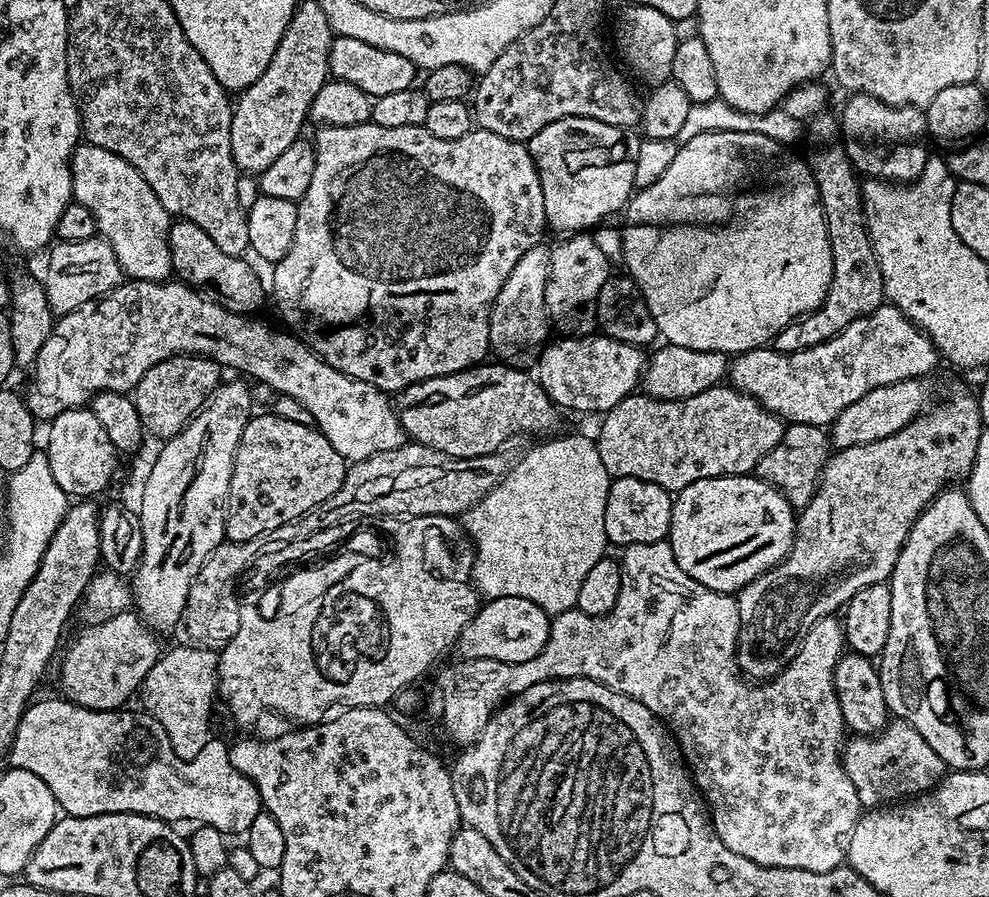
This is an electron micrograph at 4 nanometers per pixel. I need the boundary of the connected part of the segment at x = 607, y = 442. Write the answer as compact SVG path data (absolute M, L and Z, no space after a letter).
M717 386L681 400L656 400L647 394L633 394L603 413L601 420L604 421L600 424L600 436L595 437L595 442L609 477L642 478L662 486L669 494L678 493L702 478L755 473L761 458L778 446L786 427L785 421L762 407L754 397L731 386Z

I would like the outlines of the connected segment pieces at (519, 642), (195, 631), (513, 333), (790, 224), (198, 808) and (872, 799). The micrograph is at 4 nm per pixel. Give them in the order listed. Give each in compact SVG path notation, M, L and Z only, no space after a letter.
M494 598L485 599L476 612L474 618L465 626L456 641L455 651L460 651L459 659L466 660L497 660L503 664L521 664L530 662L544 649L548 635L552 629L549 613L543 612L534 602L526 598Z
M225 539L206 558L202 570L198 570L195 582L191 584L187 592L187 604L184 607L184 627L189 636L197 645L219 650L228 644L230 638L238 632L238 626L244 619L240 612L240 602L234 590L236 579L243 574L264 551L260 548L259 541L247 540L246 542L234 542Z
M543 243L535 244L522 258L518 258L518 266L510 270L510 278L502 286L498 298L492 303L492 318L490 320L490 342L491 351L497 352L499 359L506 365L514 368L527 369L528 364L535 365L540 359L540 353L549 339L548 328L550 329L550 317L546 306L546 282L550 274L550 262L552 253Z
M707 132L706 134L698 134L698 138L690 138L690 142L679 145L677 154L674 157L674 162L672 162L669 168L666 169L666 172L660 180L654 182L653 185L639 189L639 191L633 195L632 199L628 201L626 205L626 213L628 212L629 228L625 227L623 229L623 267L626 269L627 275L631 276L633 282L635 282L642 290L642 294L646 298L646 306L650 306L650 314L654 314L657 333L659 333L667 343L673 344L674 346L686 346L690 350L702 350L703 352L727 352L729 354L749 352L755 348L771 345L773 341L775 341L776 336L783 330L783 328L790 326L792 321L799 320L801 316L807 316L808 313L814 312L817 308L824 305L824 299L830 290L830 282L832 281L832 275L834 274L834 258L832 257L832 251L830 250L828 223L824 217L824 210L822 208L822 202L820 201L820 191L812 177L809 165L805 163L805 161L803 164L798 157L791 156L788 152L791 151L785 150L778 142L766 138L766 134L758 134L757 132Z
M57 697L46 700L37 699L29 705L22 719L20 719L18 730L15 732L15 740L9 748L8 762L11 767L28 770L32 774L36 774L38 778L41 778L42 782L46 782L51 793L55 796L59 809L65 815L96 817L98 814L104 813L138 813L143 816L153 816L157 820L164 820L171 824L179 824L178 822L182 820L190 820L192 824L212 826L225 836L231 836L231 834L240 834L242 836L248 832L254 818L263 811L261 796L258 794L257 787L240 771L234 770L234 766L229 760L229 745L216 739L216 736L208 740L197 758L182 760L178 755L174 754L169 735L166 734L165 728L148 713L140 710L130 712L128 708L112 709L110 711L92 711L89 708L78 706L67 698Z
M903 722L889 723L875 736L849 739L842 749L842 759L850 782L858 790L861 805L868 810L930 792L946 775L944 760L930 750L930 742Z

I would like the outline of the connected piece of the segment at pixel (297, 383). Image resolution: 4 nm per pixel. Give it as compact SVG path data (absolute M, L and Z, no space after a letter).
M129 279L120 283L107 296L92 300L78 310L59 317L50 338L46 338L46 346L42 346L36 363L30 369L32 381L28 384L26 399L33 417L40 422L51 422L55 416L66 410L85 407L98 392L131 393L142 374L150 370L150 366L158 366L158 362L169 360L172 356L191 354L207 356L225 369L233 368L236 371L233 373L252 376L253 381L270 386L273 393L298 398L298 402L302 402L302 406L306 406L306 410L314 414L316 427L328 439L330 446L338 450L345 462L365 460L386 450L398 450L406 443L399 414L389 393L370 386L370 382L355 380L334 370L334 366L326 363L291 331L271 332L262 321L256 320L260 318L249 318L247 315L231 312L213 300L205 300L199 292L183 282L172 283Z

